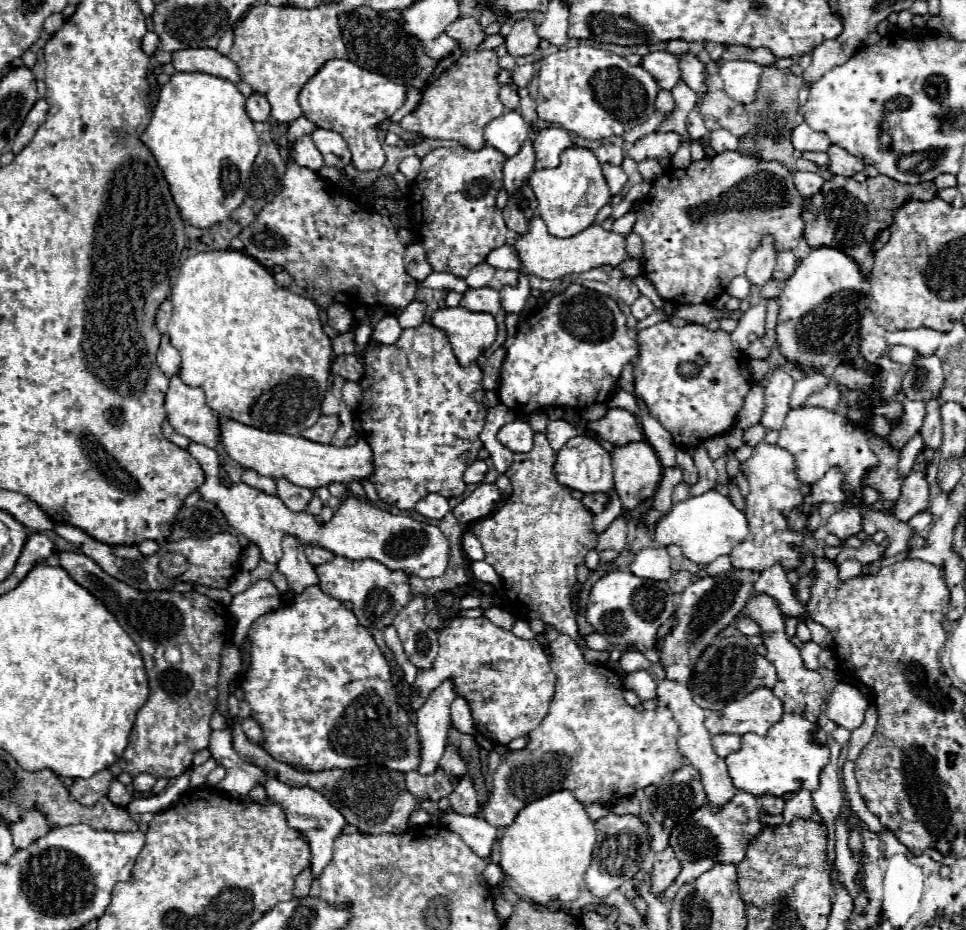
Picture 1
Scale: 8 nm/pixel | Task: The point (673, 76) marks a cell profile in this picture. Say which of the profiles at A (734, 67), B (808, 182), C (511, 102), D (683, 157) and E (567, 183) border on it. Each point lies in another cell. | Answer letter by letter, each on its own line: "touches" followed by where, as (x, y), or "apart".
A: apart
B: apart
C: apart
D: apart
E: apart

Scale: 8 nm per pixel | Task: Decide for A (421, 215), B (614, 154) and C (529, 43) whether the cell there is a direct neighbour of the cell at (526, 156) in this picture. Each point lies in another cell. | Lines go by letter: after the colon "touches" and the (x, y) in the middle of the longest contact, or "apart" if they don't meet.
A: touches (502, 172)
B: apart
C: apart

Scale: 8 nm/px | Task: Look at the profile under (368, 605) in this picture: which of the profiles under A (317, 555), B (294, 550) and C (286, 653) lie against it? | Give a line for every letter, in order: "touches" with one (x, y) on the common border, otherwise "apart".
A: touches (325, 562)
B: touches (317, 576)
C: touches (358, 620)

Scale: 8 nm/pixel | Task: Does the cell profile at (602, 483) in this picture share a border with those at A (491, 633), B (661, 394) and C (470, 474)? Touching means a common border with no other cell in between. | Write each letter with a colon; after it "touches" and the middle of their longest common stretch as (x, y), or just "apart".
A: apart
B: apart
C: apart

